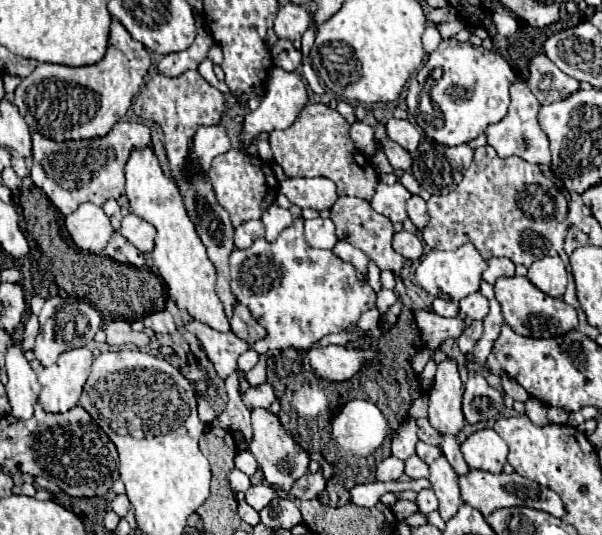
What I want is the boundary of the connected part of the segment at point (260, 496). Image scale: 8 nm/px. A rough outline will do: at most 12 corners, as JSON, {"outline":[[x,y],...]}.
{"outline":[[251,485],[245,501],[261,511],[277,493],[273,487]]}

